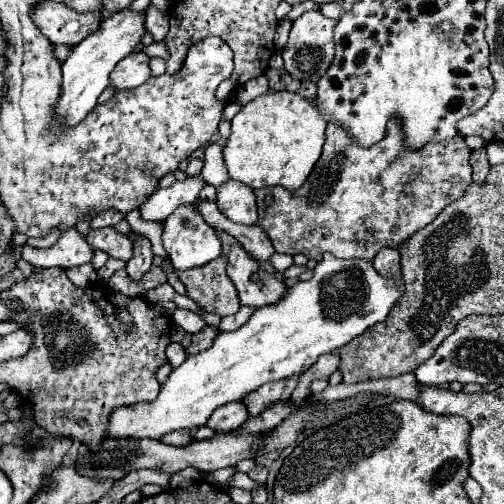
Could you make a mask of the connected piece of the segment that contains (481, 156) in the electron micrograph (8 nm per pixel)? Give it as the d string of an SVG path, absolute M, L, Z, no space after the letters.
M485 148L471 152L471 166L473 166L473 182L485 182L489 168L491 168L487 154L485 154Z

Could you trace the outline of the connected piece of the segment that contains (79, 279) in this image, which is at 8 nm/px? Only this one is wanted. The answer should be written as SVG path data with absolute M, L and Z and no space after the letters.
M83 264L79 268L71 268L71 270L67 270L67 276L75 286L87 286L97 280L97 272L95 272L93 264Z

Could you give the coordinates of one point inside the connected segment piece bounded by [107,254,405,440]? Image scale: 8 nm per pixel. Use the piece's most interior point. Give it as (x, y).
(344, 297)

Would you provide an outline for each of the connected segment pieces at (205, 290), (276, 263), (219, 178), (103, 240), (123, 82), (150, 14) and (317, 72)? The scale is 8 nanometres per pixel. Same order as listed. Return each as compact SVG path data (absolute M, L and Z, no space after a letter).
M219 256L217 260L211 260L209 264L205 264L201 268L189 268L189 272L177 272L177 270L173 270L173 274L177 274L177 278L185 284L187 296L193 298L205 312L217 314L221 318L229 316L229 314L235 314L239 310L239 298L237 298L233 282L227 280L225 264L227 264L227 258Z
M273 254L269 262L271 262L271 266L273 266L277 272L281 272L281 270L285 270L285 268L289 268L289 266L293 264L293 258L287 256L287 254Z
M209 144L205 148L205 166L201 170L201 176L207 184L219 188L229 180L227 168L223 164L223 148L219 144Z
M111 226L109 228L99 228L99 230L89 230L85 240L91 248L107 252L111 258L119 258L119 260L127 262L133 256L133 244L131 244L129 236L119 234Z
M143 52L129 54L111 72L109 86L115 88L117 92L119 90L129 90L129 88L137 88L139 84L143 84L149 76L151 76L149 56L143 54Z
M147 8L145 10L145 28L153 34L153 38L157 42L163 42L163 38L167 36L169 30L169 18L165 16L165 12L157 10L157 8Z
M311 10L305 12L303 16L299 16L293 22L293 28L289 32L289 40L287 46L283 48L283 60L285 60L285 70L299 78L299 80L307 80L307 82L317 82L327 68L331 66L335 48L333 48L333 28L335 28L337 20L325 18L319 10Z

